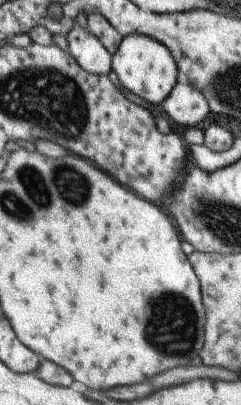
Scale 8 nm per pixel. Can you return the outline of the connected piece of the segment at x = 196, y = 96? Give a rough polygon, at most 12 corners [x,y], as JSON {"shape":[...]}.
{"shape":[[180,74],[172,93],[146,108],[196,127],[210,114],[205,95]]}

